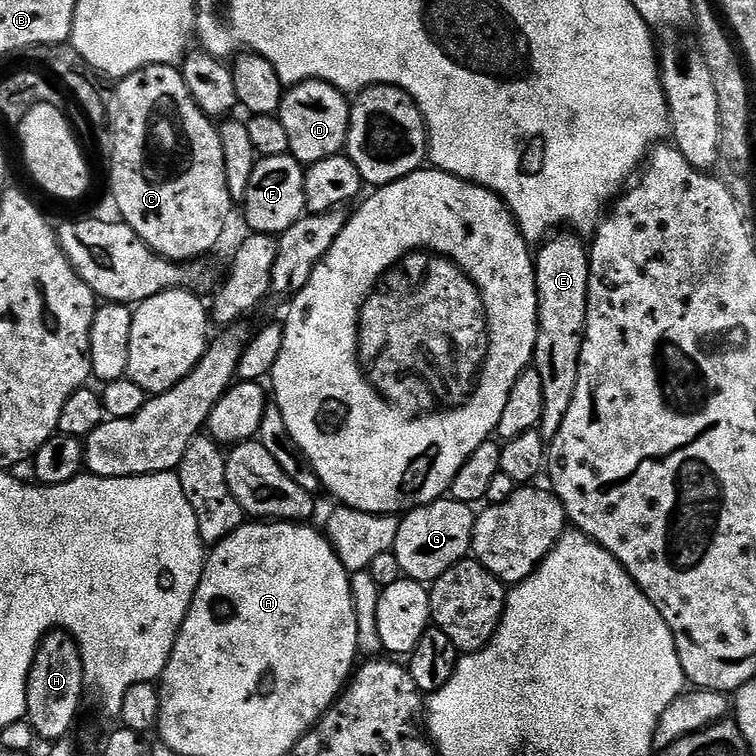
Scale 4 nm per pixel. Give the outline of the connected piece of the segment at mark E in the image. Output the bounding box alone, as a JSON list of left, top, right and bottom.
[532,230,590,438]

